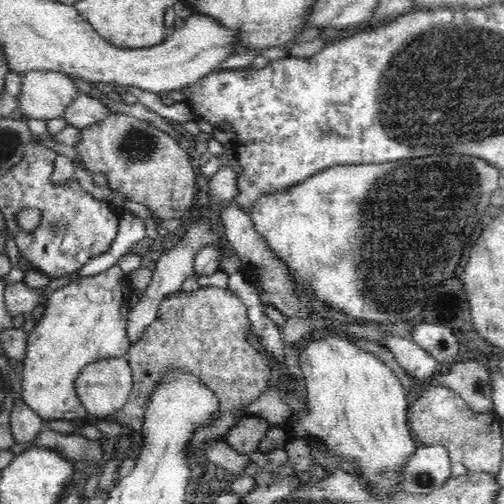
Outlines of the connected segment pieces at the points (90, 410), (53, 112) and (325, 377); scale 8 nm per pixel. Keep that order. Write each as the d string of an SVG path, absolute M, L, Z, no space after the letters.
M126 357L105 359L87 365L82 370L75 382L76 393L88 414L97 416L99 419L108 419L129 402L133 380L133 373Z
M30 70L21 75L23 86L21 94L16 96L18 108L20 108L23 118L33 120L52 120L60 118L66 110L68 104L72 104L81 92L76 84L68 77L56 70Z
M312 332L314 340L310 340L300 352L300 368L306 381L310 412L302 419L295 420L295 434L299 437L313 435L324 441L331 452L342 459L360 467L358 478L366 478L370 491L374 493L395 493L401 490L404 475L402 470L419 443L411 434L407 421L409 411L406 390L398 376L374 354L357 348L351 340L346 340L344 333Z

